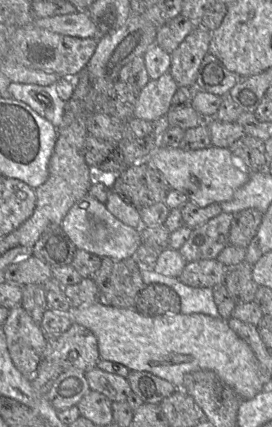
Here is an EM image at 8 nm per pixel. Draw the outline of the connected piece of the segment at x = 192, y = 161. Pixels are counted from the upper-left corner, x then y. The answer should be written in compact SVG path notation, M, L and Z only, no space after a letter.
M211 145L199 150L184 150L178 146L160 146L147 160L164 177L168 188L182 192L189 201L198 206L223 203L233 198L234 194L250 178L250 172L235 159L229 148Z

